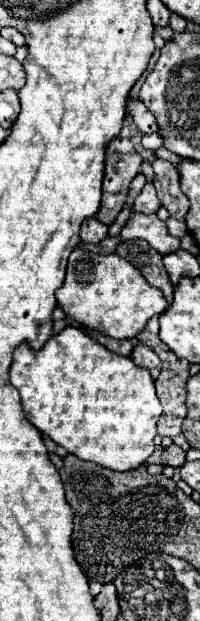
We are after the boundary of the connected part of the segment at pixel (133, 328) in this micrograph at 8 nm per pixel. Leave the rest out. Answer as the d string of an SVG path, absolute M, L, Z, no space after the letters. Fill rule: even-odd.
M76 248L70 254L66 280L56 292L56 298L58 306L66 312L66 318L76 322L76 326L96 328L118 340L138 336L146 322L168 306L162 292L152 288L152 284L148 284L128 260L118 254L94 254L82 248Z

